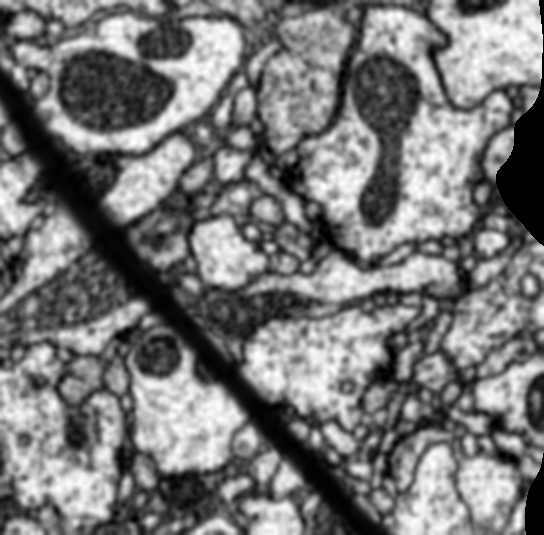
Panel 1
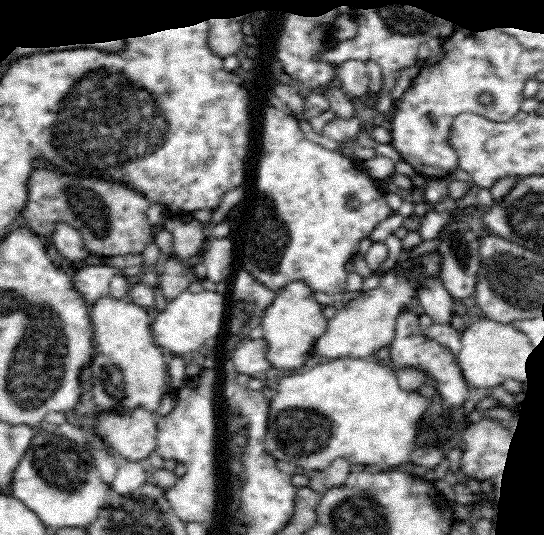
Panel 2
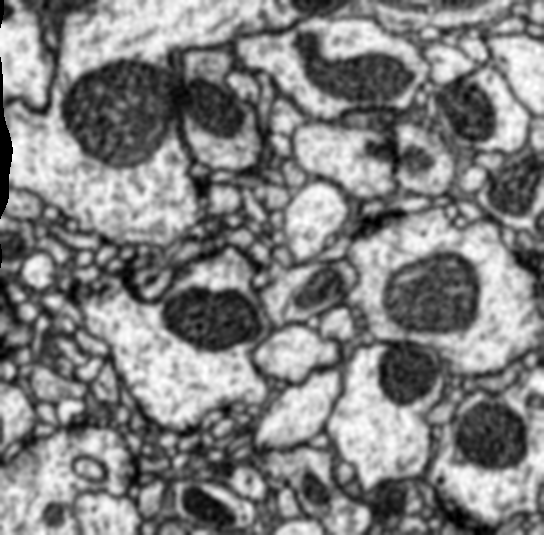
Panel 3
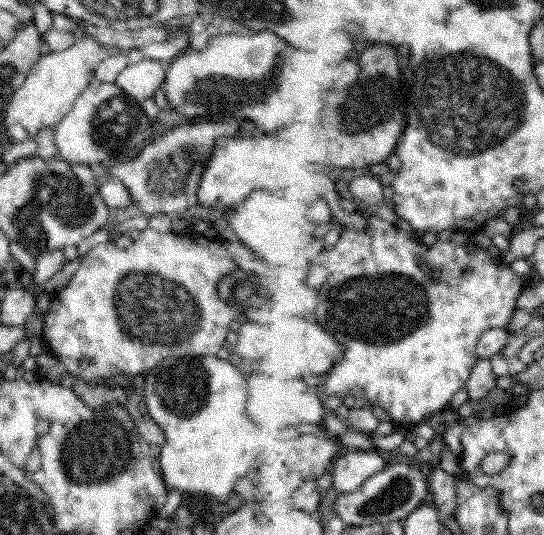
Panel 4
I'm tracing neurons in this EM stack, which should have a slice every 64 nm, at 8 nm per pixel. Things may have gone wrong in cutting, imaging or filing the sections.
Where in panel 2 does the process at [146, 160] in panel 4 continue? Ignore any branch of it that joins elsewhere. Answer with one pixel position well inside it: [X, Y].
[132, 435]

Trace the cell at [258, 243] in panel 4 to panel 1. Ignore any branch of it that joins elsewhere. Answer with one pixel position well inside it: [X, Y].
[230, 264]

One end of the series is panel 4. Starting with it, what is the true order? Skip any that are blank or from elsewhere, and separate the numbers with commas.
4, 3, 2, 1

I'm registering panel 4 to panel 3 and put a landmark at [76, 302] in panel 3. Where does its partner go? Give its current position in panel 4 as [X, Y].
[512, 292]

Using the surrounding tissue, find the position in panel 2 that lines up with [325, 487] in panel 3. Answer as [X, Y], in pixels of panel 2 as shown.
[425, 365]

